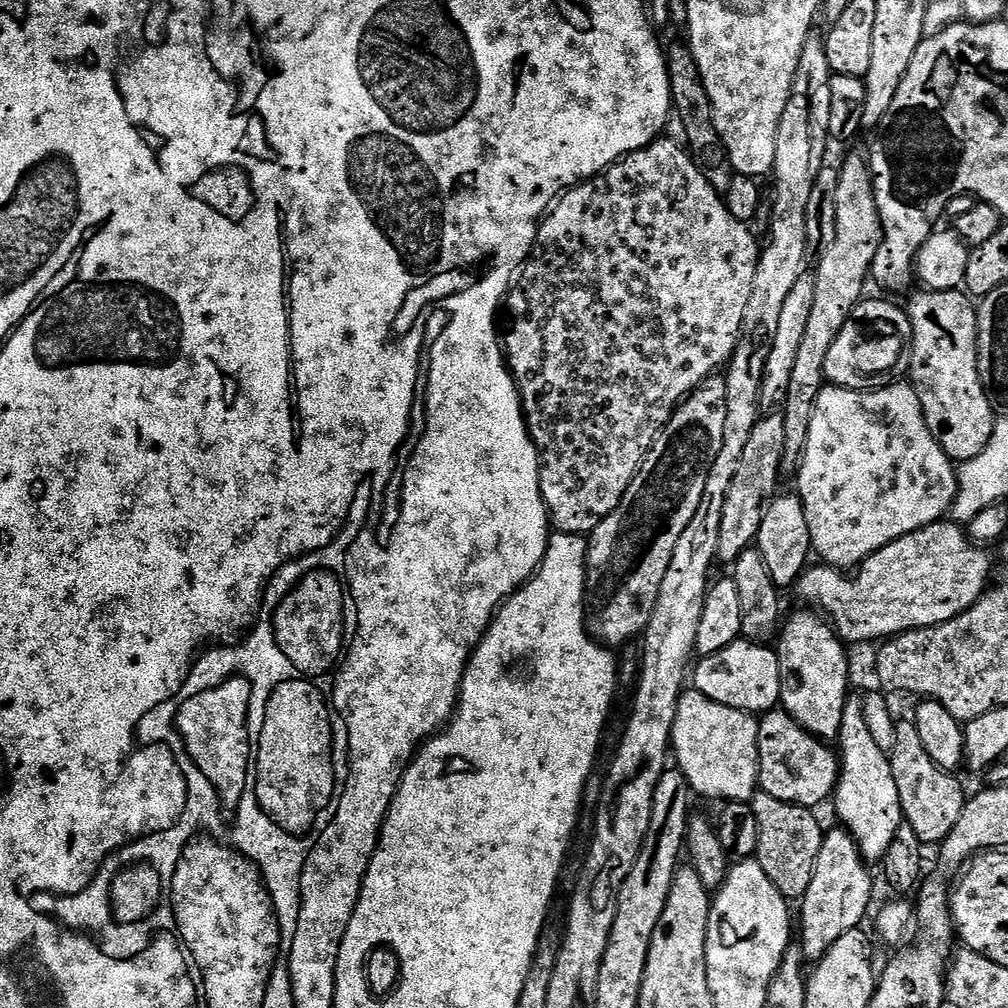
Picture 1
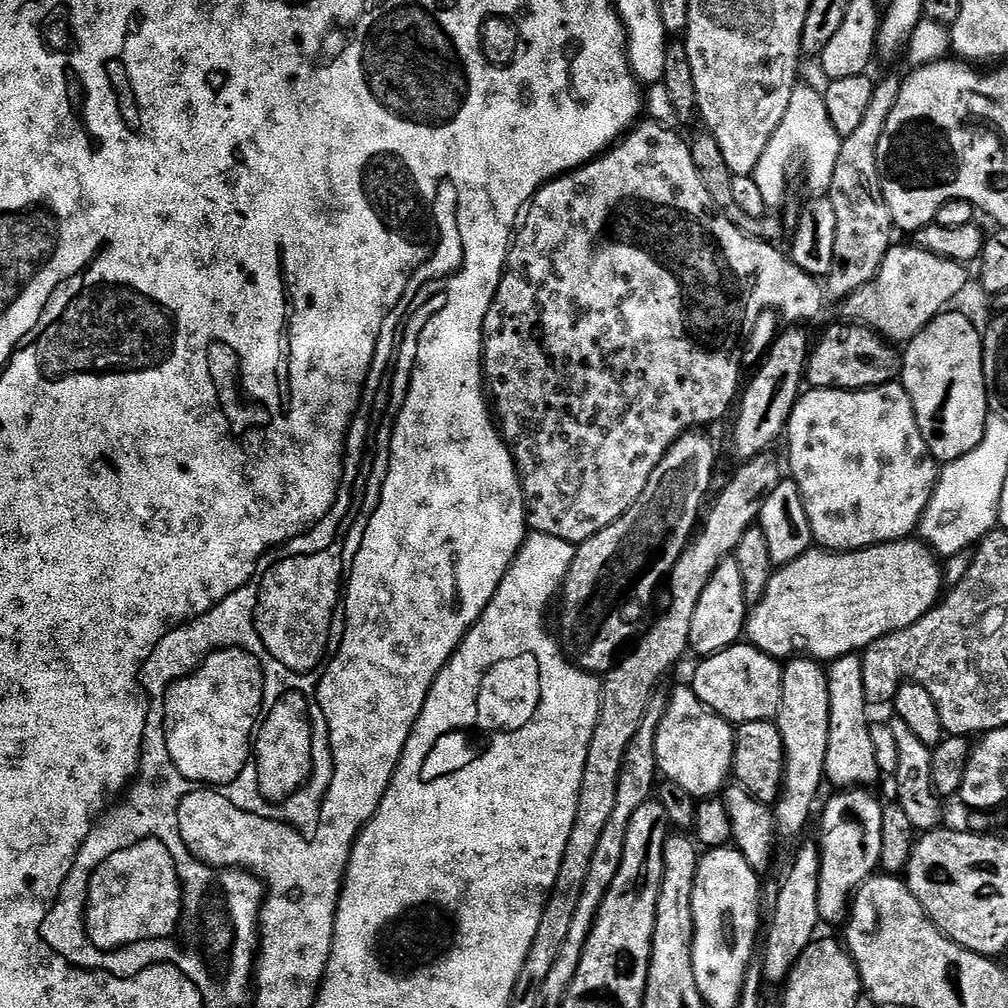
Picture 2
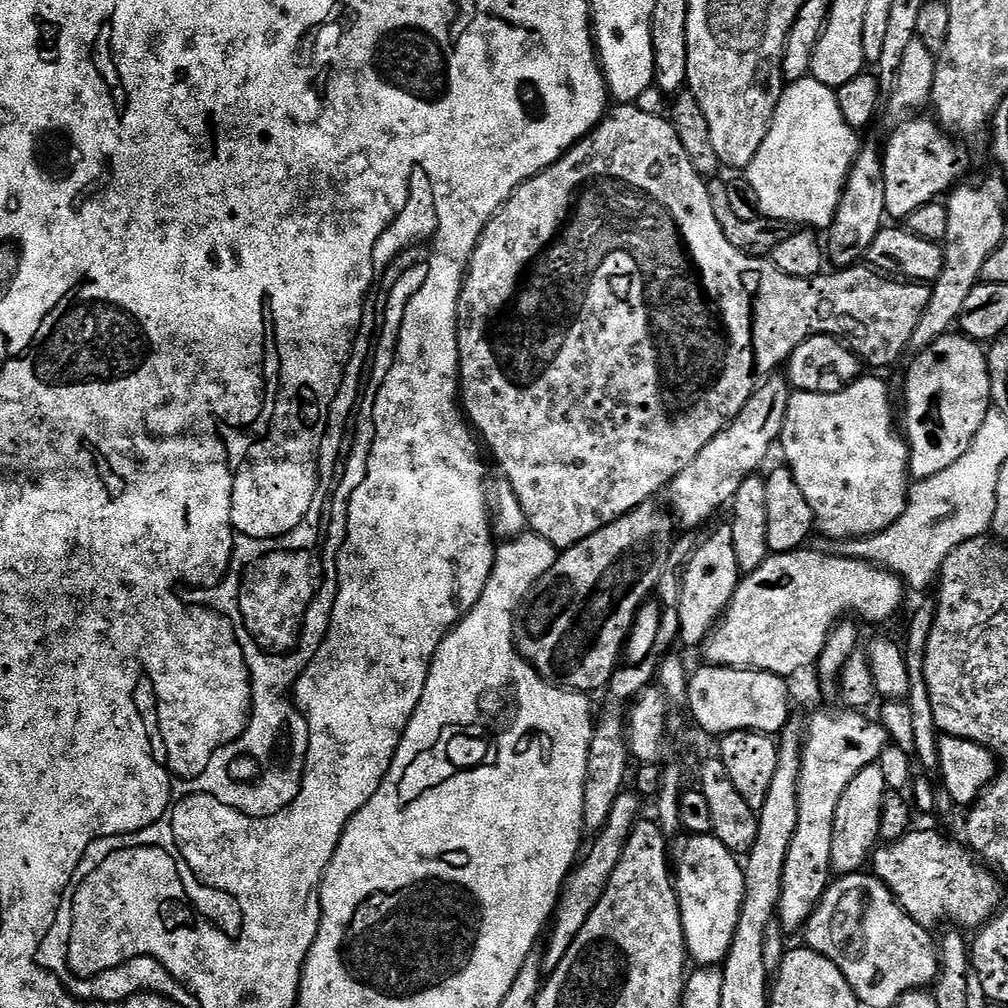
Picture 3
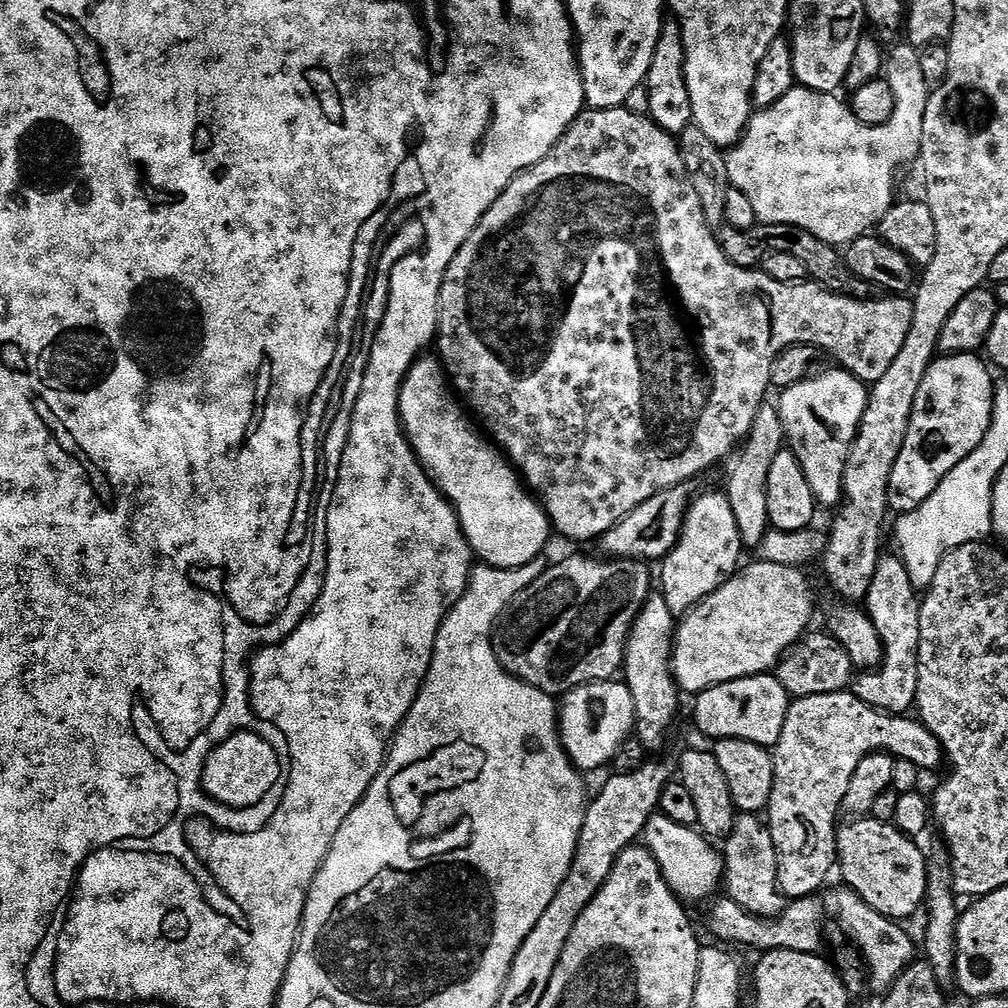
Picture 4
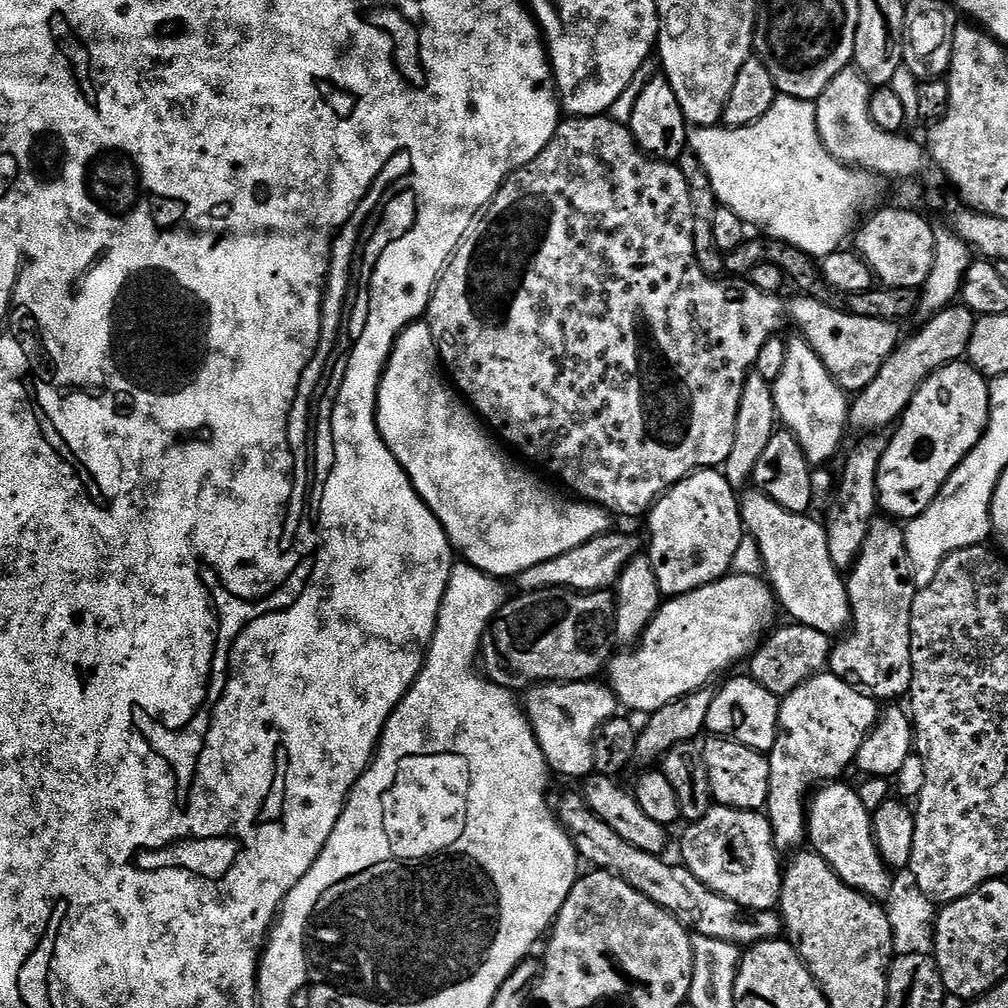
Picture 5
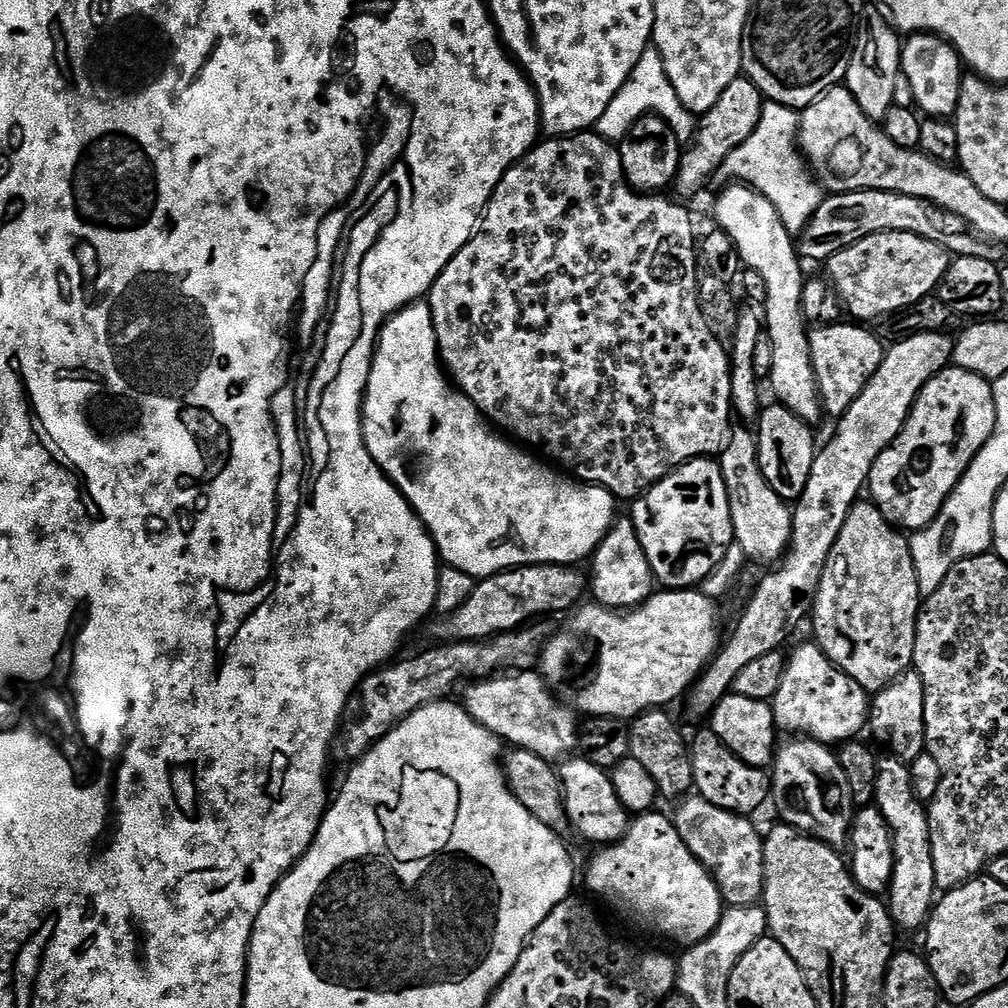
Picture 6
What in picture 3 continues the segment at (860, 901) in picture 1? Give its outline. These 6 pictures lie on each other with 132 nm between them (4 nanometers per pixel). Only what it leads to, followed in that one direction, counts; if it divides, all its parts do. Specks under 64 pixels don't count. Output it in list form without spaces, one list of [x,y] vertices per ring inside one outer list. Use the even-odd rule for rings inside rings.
[[[879,763],[866,766],[854,774],[854,782],[846,786],[846,794],[842,794],[842,802],[838,802],[838,810],[834,813],[834,838],[830,842],[830,862],[837,877],[861,871],[875,853],[880,840],[882,802],[888,792]]]

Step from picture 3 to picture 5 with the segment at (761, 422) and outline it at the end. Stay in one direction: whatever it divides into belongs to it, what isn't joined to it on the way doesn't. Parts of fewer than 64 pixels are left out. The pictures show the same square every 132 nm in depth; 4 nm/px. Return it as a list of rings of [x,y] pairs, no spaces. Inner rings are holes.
[[[610,530],[605,536],[594,538],[578,550],[570,550],[566,554],[558,554],[550,562],[542,562],[538,566],[530,566],[518,577],[519,591],[537,592],[543,588],[566,588],[573,593],[603,592],[611,589],[620,578],[620,572],[635,558],[642,548],[642,540],[636,536],[627,536],[624,532]]]

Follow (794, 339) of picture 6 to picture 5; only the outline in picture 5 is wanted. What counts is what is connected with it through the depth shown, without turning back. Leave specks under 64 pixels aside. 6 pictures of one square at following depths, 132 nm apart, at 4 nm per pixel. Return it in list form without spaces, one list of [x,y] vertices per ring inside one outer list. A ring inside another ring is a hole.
[[[802,338],[788,340],[786,366],[772,385],[779,423],[793,432],[802,446],[809,465],[824,464],[840,448],[844,440],[844,428],[849,427],[849,397],[838,386],[836,379],[814,354],[814,350]]]

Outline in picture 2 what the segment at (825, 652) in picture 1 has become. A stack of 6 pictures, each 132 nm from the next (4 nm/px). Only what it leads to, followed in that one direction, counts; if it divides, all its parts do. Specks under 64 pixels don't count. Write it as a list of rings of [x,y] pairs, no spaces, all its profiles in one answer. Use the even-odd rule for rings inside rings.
[[[792,658],[783,665],[782,702],[776,712],[774,723],[778,726],[782,746],[784,747],[784,779],[780,785],[780,796],[774,805],[776,831],[781,837],[792,840],[804,832],[808,819],[812,816],[812,807],[816,804],[816,795],[820,787],[825,787],[826,750],[830,746],[830,686],[825,665],[811,658]]]

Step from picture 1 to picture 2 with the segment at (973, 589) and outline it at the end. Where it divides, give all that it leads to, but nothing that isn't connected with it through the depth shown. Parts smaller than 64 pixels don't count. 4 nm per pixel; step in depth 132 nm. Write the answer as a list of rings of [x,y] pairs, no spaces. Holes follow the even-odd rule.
[[[916,538],[876,544],[856,552],[810,550],[789,564],[773,571],[762,598],[751,605],[746,640],[767,656],[784,662],[789,658],[808,658],[831,662],[859,653],[878,638],[918,622],[942,596],[942,564],[927,544]]]

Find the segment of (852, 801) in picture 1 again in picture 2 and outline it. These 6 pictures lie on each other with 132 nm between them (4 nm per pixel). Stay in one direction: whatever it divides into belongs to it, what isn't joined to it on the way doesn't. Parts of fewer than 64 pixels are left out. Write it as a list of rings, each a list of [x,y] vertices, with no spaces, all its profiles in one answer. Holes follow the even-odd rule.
[[[853,654],[831,661],[826,668],[830,686],[830,746],[826,750],[824,775],[827,783],[840,790],[872,786],[882,773],[874,758],[872,724],[868,720],[870,705],[862,682],[862,659]]]

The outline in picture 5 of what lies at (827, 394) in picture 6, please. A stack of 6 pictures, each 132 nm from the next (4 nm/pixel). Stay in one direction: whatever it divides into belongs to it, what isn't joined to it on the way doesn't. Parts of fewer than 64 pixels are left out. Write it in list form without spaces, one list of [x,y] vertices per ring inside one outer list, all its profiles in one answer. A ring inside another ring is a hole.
[[[796,294],[788,304],[788,316],[796,323],[799,335],[826,366],[826,370],[838,382],[845,393],[858,394],[874,378],[878,370],[892,357],[901,343],[899,327],[878,318],[858,318],[854,314],[823,304],[810,294]]]

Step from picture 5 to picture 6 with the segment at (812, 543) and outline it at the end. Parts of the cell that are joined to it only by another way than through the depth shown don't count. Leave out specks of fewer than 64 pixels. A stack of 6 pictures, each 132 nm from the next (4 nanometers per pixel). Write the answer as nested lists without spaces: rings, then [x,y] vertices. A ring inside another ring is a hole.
[[[740,428],[729,435],[718,456],[722,478],[726,482],[726,494],[730,498],[730,518],[735,543],[742,546],[749,561],[761,560],[764,566],[772,566],[783,557],[792,541],[792,508],[789,501],[772,489],[760,469],[756,449],[756,437]]]

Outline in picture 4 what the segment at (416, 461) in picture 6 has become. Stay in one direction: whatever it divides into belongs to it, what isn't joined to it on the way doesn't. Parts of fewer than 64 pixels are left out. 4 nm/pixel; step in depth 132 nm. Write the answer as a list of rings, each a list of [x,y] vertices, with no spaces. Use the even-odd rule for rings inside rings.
[[[421,355],[412,365],[400,388],[404,435],[411,440],[432,483],[455,508],[473,553],[491,568],[526,566],[526,562],[541,557],[548,535],[551,537],[554,532],[552,522],[508,457],[474,423],[458,399],[444,365],[435,355],[428,355]]]

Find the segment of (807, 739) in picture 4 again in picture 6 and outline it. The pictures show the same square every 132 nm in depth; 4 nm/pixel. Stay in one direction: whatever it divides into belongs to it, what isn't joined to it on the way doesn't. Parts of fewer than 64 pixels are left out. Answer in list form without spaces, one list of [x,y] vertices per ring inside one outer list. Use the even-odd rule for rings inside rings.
[[[815,642],[800,644],[792,653],[790,651],[787,653],[782,682],[778,686],[778,690],[772,696],[770,703],[772,706],[772,713],[776,719],[776,727],[781,733],[792,732],[788,734],[795,734],[800,738],[816,740],[819,744],[827,744],[829,746],[839,746],[849,740],[857,739],[857,737],[861,735],[860,731],[862,731],[863,728],[865,731],[866,725],[870,720],[870,694],[862,686],[858,686],[858,682],[854,682],[854,678],[850,678],[843,670],[836,667],[834,662],[830,662],[830,658],[821,650],[820,645]]]

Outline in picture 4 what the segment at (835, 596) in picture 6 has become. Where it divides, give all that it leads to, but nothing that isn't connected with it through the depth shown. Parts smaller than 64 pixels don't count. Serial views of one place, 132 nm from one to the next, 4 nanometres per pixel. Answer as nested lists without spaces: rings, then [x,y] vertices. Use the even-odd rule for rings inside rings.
[[[881,555],[878,570],[866,601],[866,611],[884,647],[884,663],[853,679],[850,690],[862,702],[880,712],[908,714],[915,709],[918,694],[918,646],[920,645],[920,601],[918,590],[910,582],[910,574],[899,555]]]

